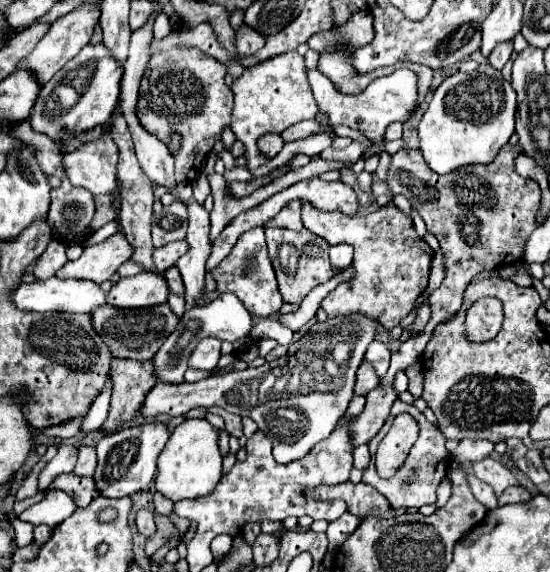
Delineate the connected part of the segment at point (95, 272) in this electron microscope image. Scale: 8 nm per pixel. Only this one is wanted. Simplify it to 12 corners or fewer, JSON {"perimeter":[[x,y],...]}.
{"perimeter":[[122,233],[86,247],[56,275],[110,279],[132,259],[134,245]]}

